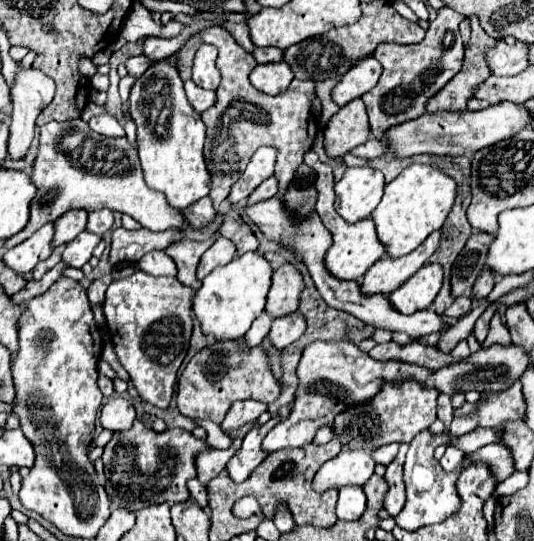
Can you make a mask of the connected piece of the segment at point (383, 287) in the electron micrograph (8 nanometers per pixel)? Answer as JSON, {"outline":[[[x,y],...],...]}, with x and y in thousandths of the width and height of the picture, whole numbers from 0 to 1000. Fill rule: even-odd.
{"outline":[[[826,423],[811,427],[811,434],[803,434],[803,442],[788,449],[788,457],[781,457],[781,464],[770,464],[766,471],[755,471],[751,479],[728,479],[728,471],[713,475],[684,505],[676,538],[684,538],[684,545],[736,542],[740,534],[747,534],[747,527],[755,527],[803,482],[803,475],[818,464],[822,445],[826,445]]]}

